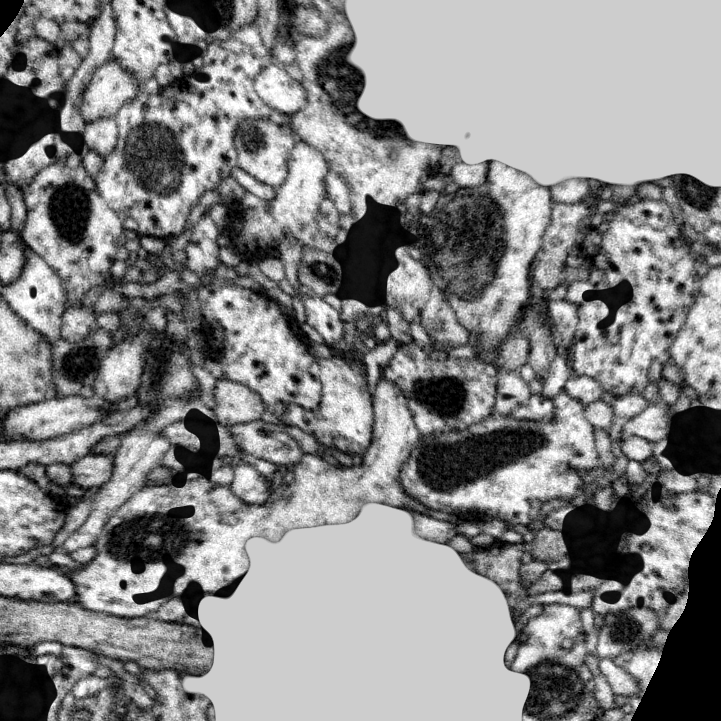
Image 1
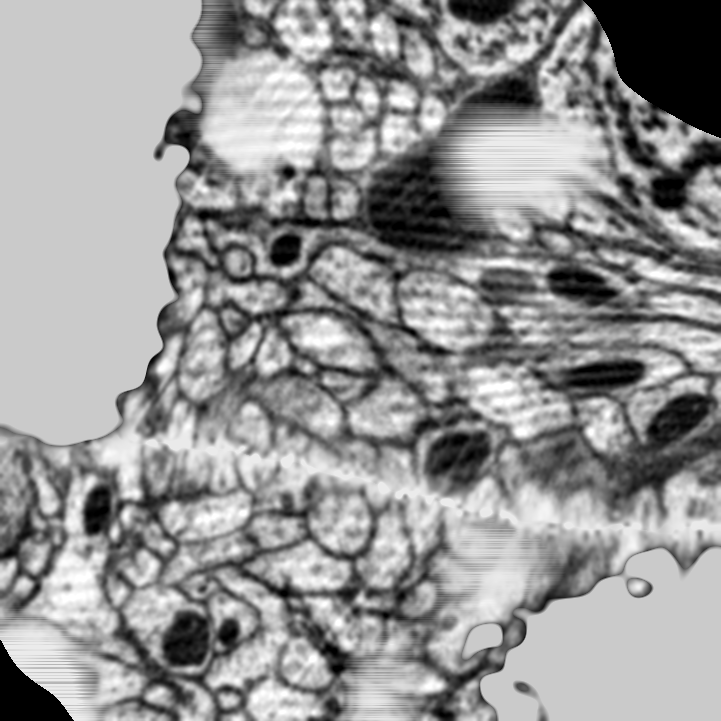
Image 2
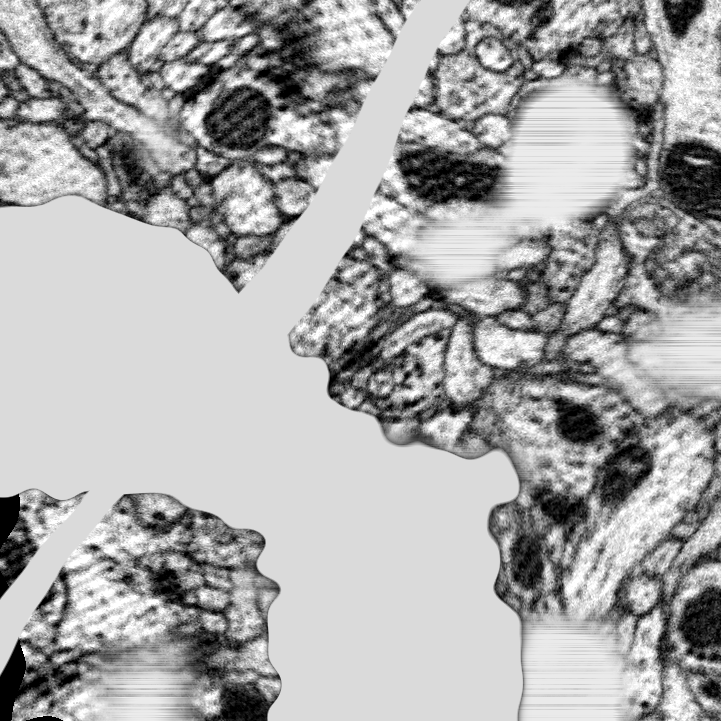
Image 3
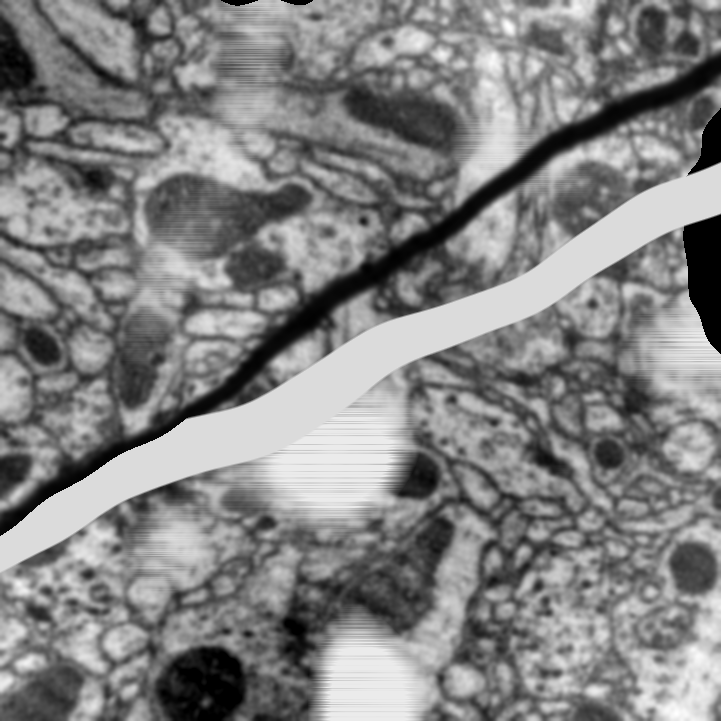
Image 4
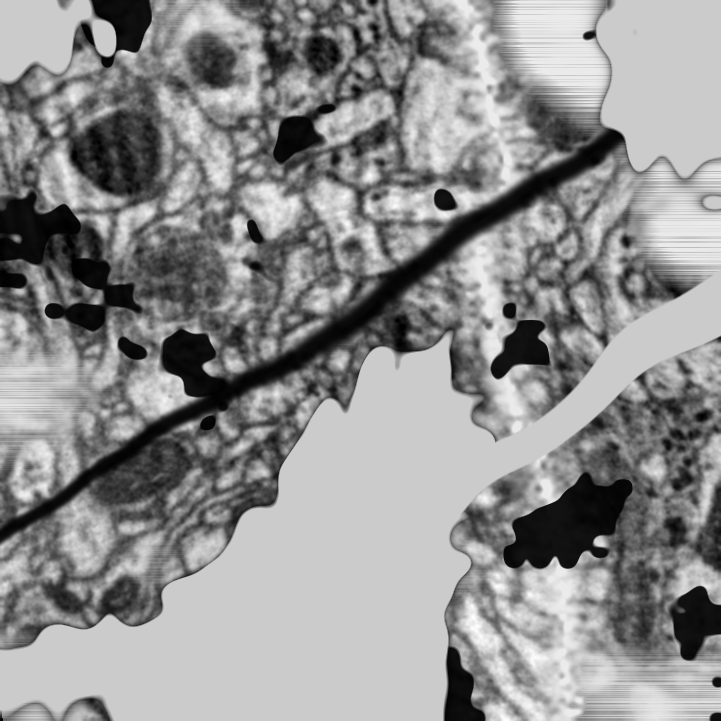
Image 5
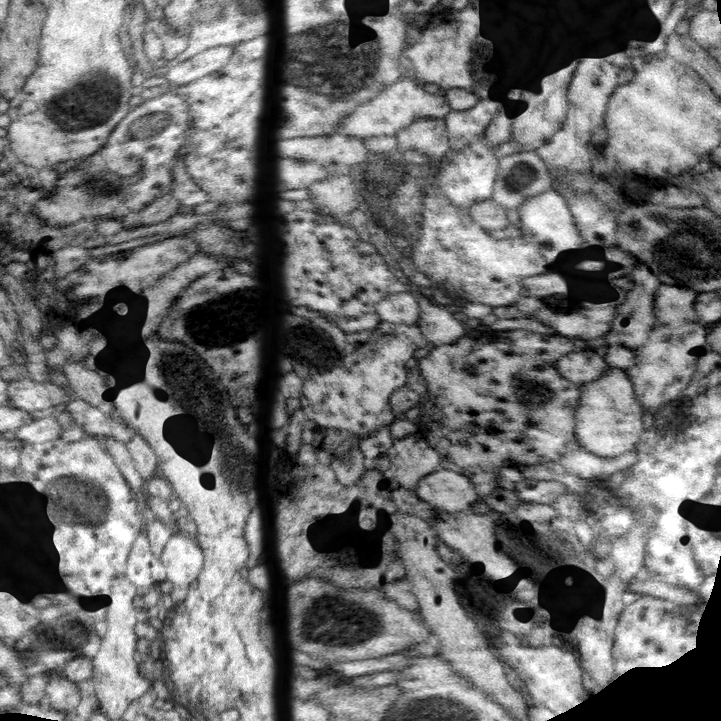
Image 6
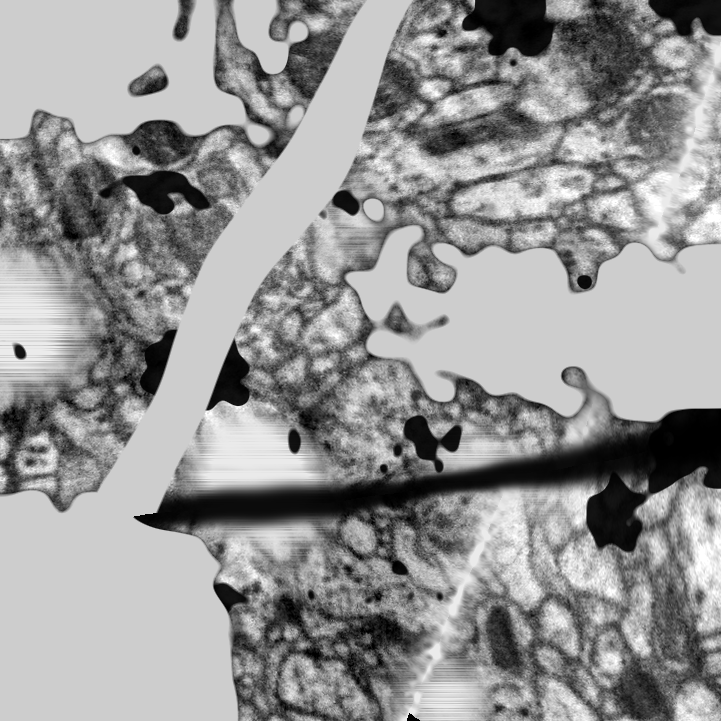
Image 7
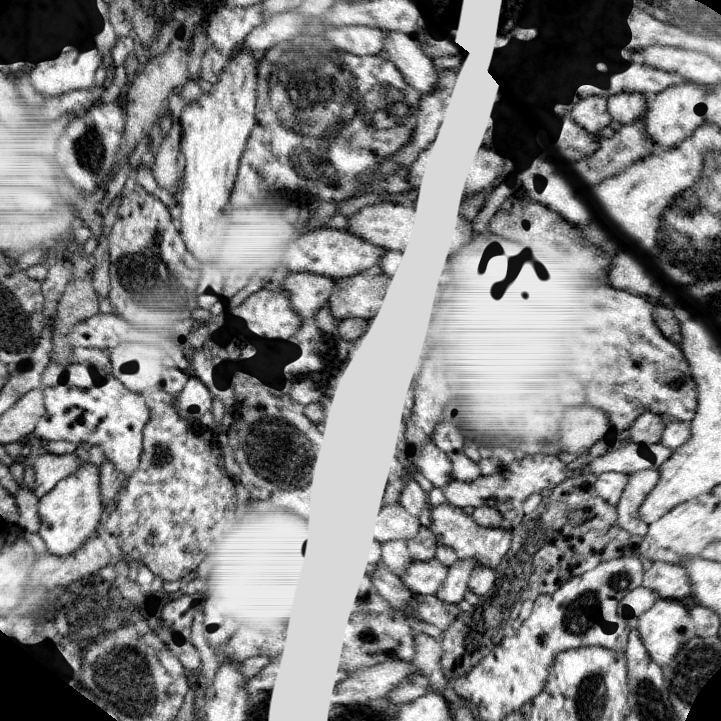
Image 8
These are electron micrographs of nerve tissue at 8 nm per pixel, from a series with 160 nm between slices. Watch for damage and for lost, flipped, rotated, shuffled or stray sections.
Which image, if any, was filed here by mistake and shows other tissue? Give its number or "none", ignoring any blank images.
2

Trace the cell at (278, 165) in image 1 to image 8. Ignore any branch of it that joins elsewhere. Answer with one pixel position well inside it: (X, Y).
(425, 578)

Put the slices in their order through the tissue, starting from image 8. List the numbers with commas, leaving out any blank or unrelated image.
8, 5, 7, 3, 6, 4, 1

